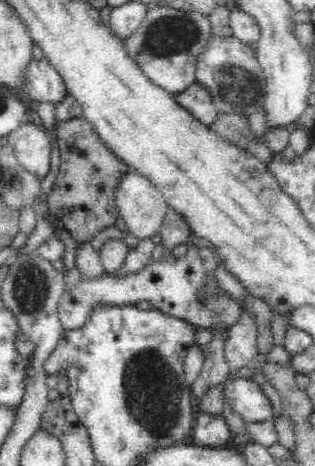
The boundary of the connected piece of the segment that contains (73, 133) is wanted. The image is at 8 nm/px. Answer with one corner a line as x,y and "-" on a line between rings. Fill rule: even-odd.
83,116
61,122
56,133
54,145
58,146
61,164
47,197
49,211
78,244
88,243
99,231
114,226
120,217
115,202
116,187
131,167
109,150

